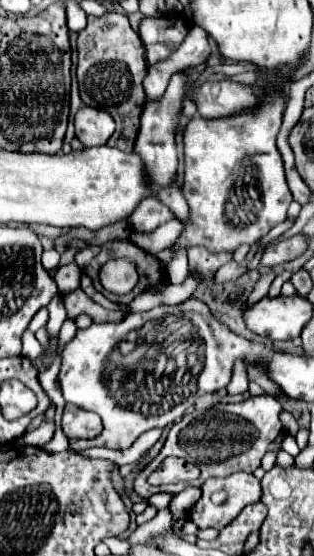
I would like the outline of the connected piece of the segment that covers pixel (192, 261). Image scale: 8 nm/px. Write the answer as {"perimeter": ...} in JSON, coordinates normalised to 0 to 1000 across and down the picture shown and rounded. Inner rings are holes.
{"perimeter":[[[611,442],[599,450],[599,475],[605,482],[643,496],[643,504],[682,500],[688,486],[739,468],[739,457],[656,457],[637,442]]]}

